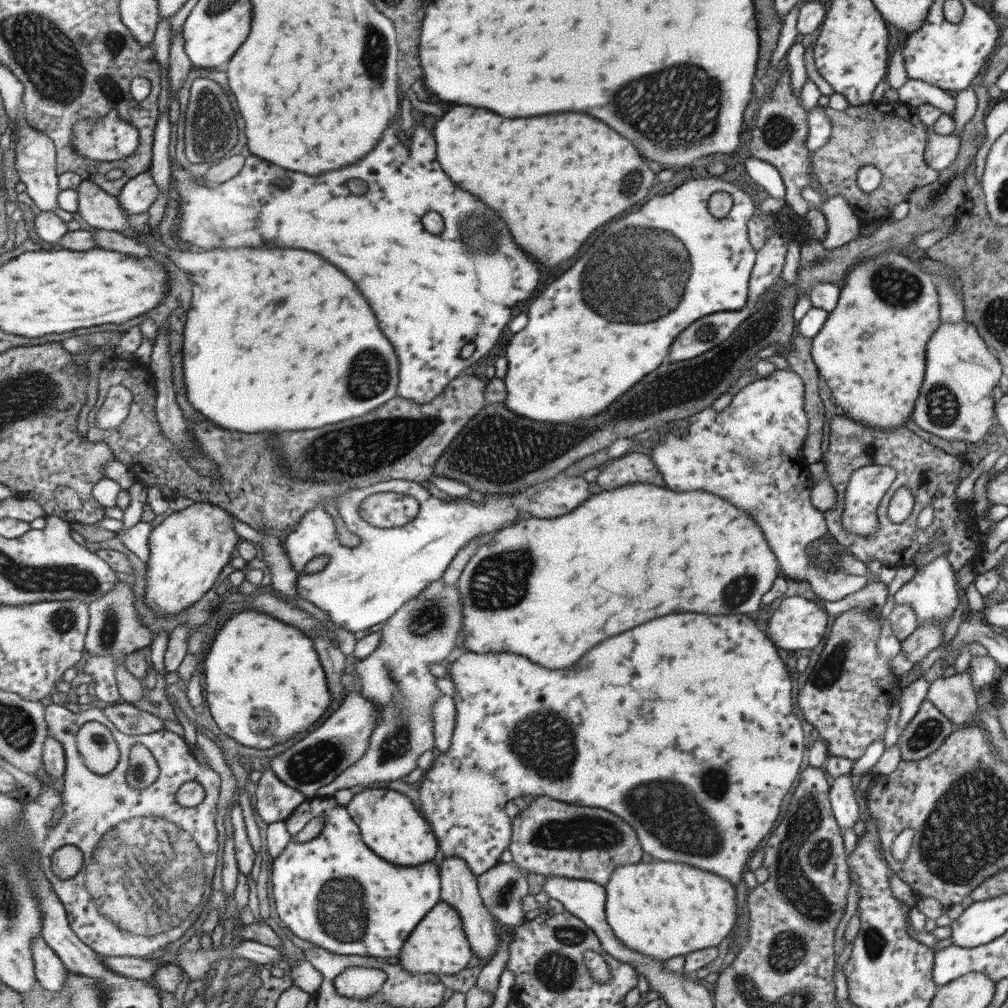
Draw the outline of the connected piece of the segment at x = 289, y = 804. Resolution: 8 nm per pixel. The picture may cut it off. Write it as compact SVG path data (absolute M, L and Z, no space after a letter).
M270 769L256 789L256 812L270 825L271 822L285 820L306 799L303 793L279 781Z

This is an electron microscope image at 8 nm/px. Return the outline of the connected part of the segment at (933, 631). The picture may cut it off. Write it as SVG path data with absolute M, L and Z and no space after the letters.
M934 620L920 624L916 630L900 641L900 651L910 663L921 661L929 652L938 648L942 642L943 628Z

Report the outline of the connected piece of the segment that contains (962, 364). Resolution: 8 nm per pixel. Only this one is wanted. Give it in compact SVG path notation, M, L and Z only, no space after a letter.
M964 319L959 322L941 322L933 332L925 348L925 378L923 378L911 420L921 430L949 441L962 441L967 445L983 441L994 431L994 402L991 398L993 387L1002 375L1002 365L998 358L986 347L975 327Z

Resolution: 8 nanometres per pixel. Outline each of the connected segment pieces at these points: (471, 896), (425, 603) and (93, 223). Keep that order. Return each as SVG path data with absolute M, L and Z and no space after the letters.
M448 856L439 864L440 893L438 902L446 902L453 910L457 911L461 919L463 934L469 943L469 948L477 959L489 961L496 953L500 928L495 924L493 917L482 905L476 887L476 876L467 868L463 860L456 856Z
M442 577L431 583L431 588L424 588L415 600L409 600L401 608L395 611L378 631L380 634L377 649L374 649L369 656L355 665L356 676L359 678L359 692L367 697L367 700L377 708L377 718L374 730L371 731L368 740L367 750L364 755L346 768L329 785L321 787L316 791L317 797L331 797L336 790L351 788L352 786L366 787L373 782L395 781L403 779L414 768L415 761L420 754L433 746L431 706L439 695L443 695L435 686L435 680L429 673L431 664L440 664L447 658L454 648L457 636L462 634L461 605L459 592L455 586L445 586Z
M83 180L76 189L79 193L78 213L94 229L119 232L129 226L128 212L121 206L119 196L101 189L95 182Z

